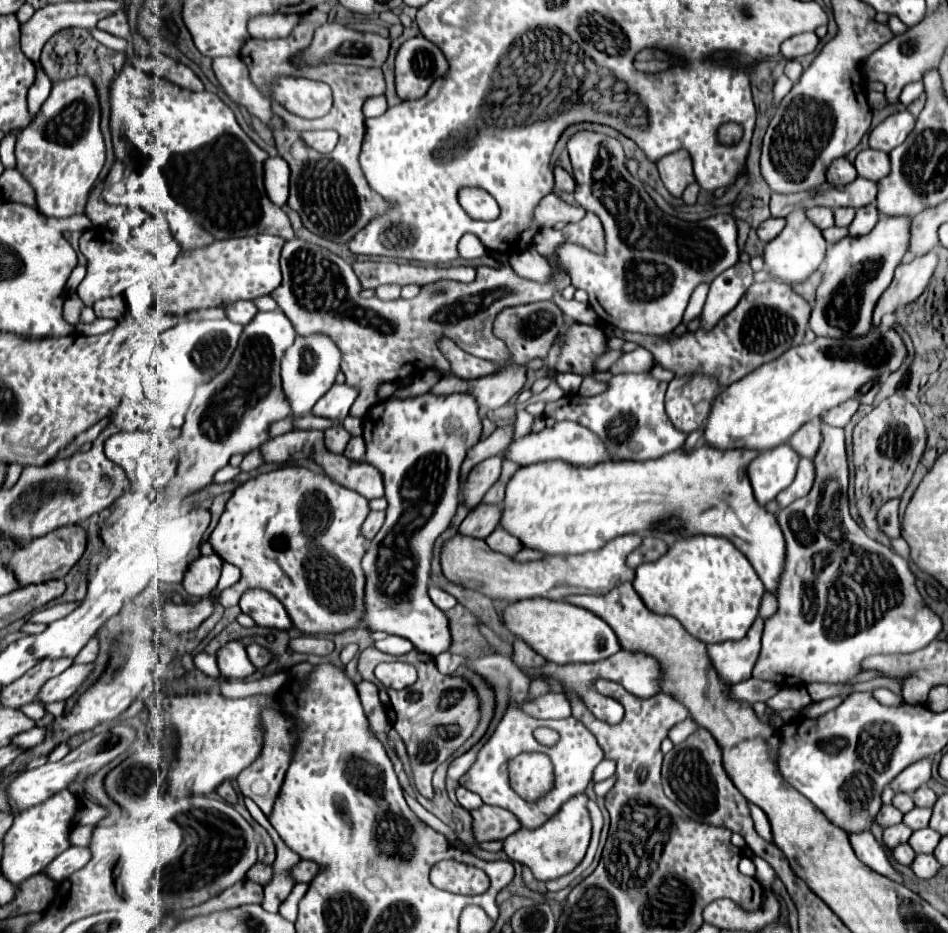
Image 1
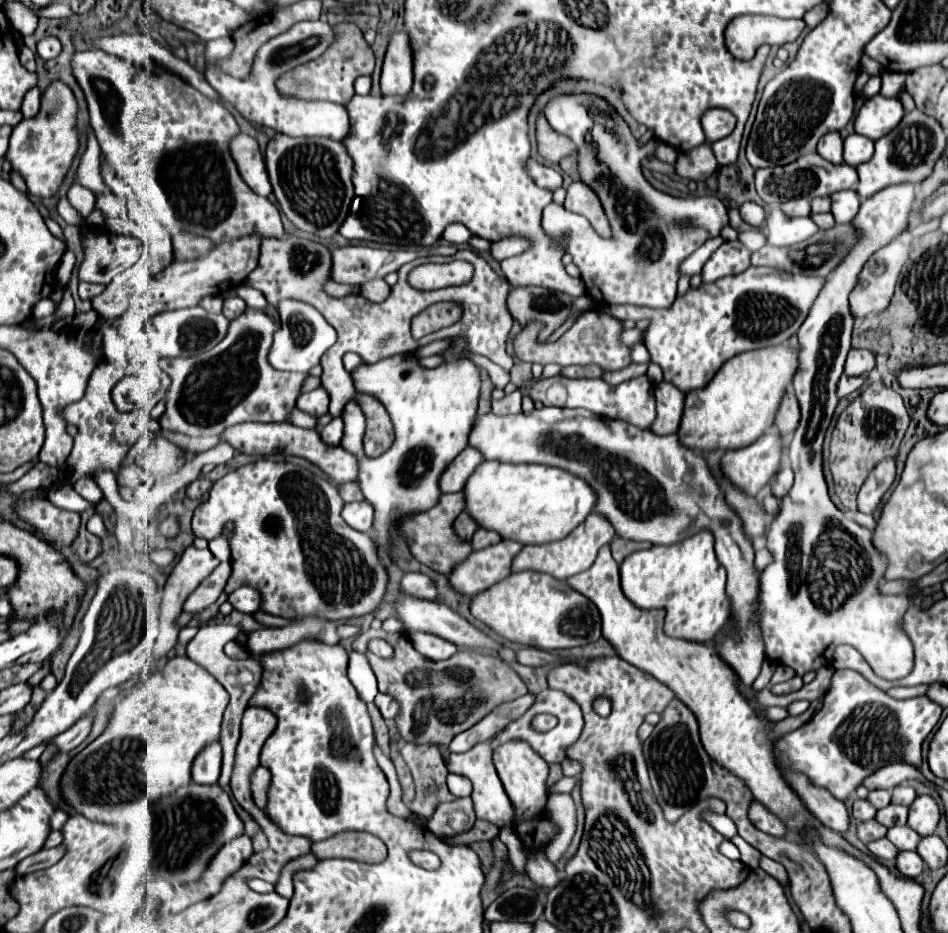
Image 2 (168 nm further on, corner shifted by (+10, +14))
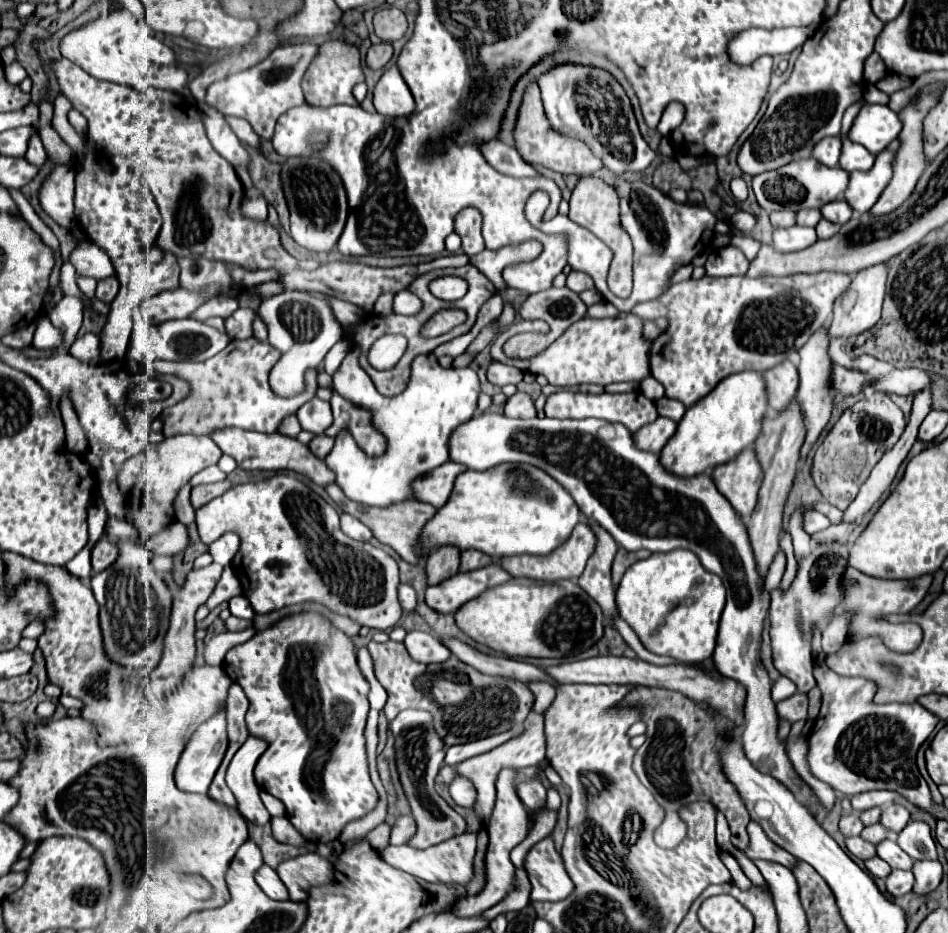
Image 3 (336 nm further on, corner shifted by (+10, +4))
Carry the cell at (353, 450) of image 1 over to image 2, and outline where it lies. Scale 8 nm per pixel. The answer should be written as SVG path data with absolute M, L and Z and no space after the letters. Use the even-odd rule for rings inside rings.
M334 418L330 424L326 424L326 426L320 430L320 438L322 438L326 444L336 446L336 444L340 444L340 440L342 440L342 432L344 432L342 418Z

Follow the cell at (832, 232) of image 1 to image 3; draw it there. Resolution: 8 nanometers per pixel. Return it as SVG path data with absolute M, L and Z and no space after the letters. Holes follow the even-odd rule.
M820 220L820 224L816 226L816 232L818 232L818 238L832 238L836 232L840 230L840 224L834 224L834 222L828 222L828 220Z

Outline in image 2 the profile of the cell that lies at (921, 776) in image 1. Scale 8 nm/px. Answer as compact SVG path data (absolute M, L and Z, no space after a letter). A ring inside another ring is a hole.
M898 762L876 770L872 776L868 776L862 782L862 786L866 786L868 790L892 790L908 780L924 780L924 778L922 778L922 772L916 770L914 766Z

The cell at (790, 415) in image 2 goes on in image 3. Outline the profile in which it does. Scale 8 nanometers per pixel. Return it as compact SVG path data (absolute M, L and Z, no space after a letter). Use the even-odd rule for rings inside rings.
M790 360L770 368L764 372L766 390L768 390L768 406L772 412L780 414L794 400L798 390L798 370Z

